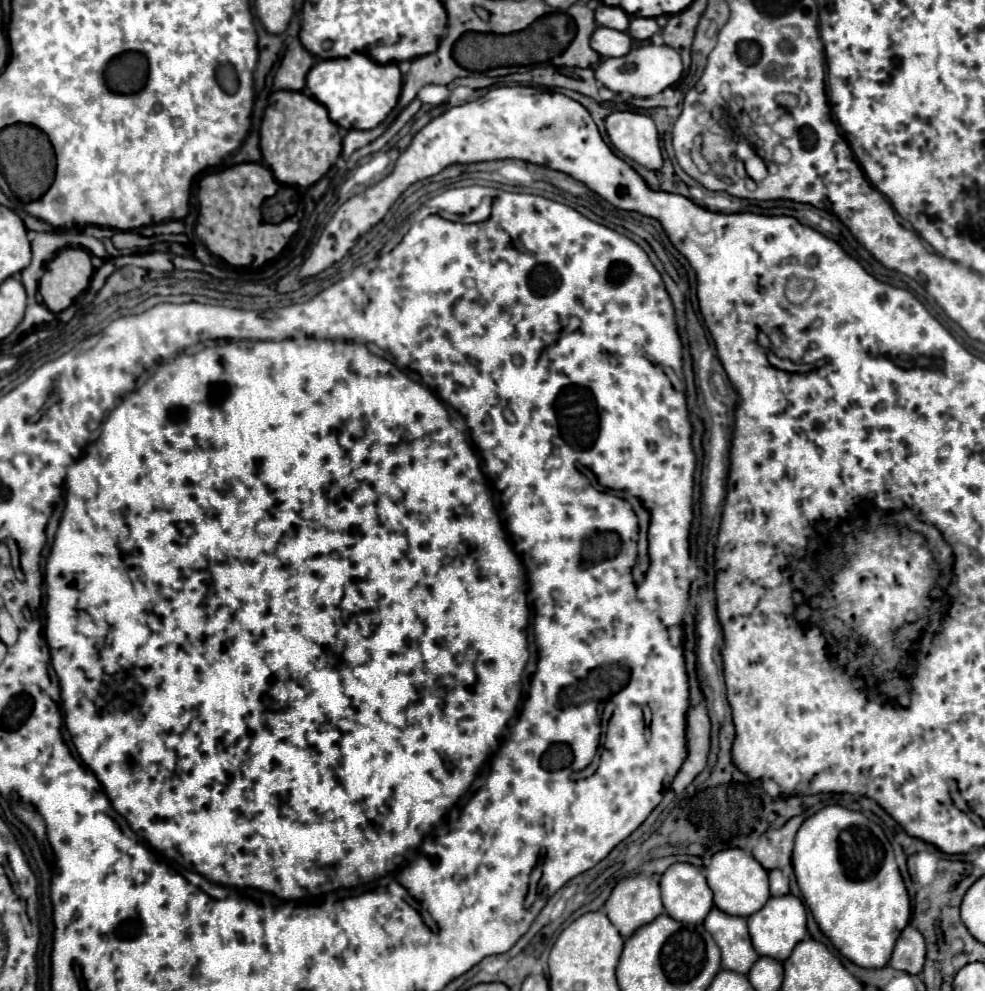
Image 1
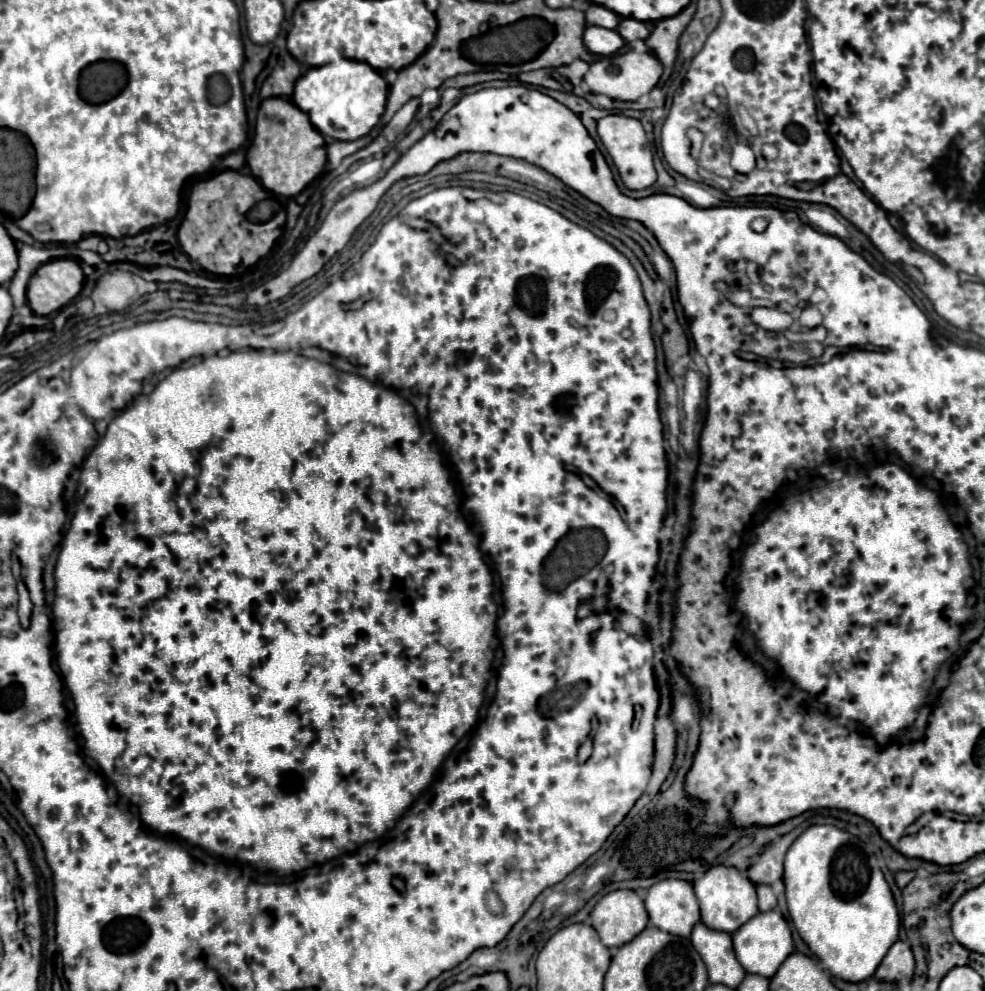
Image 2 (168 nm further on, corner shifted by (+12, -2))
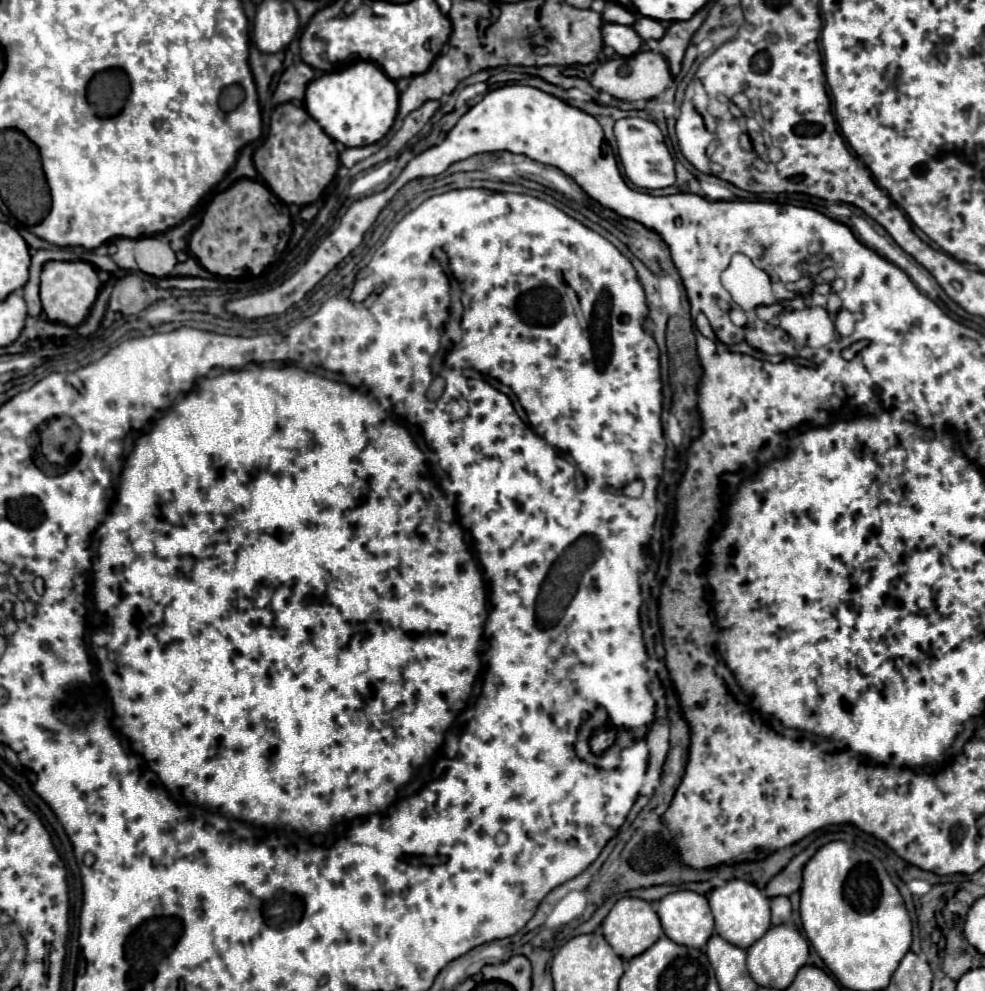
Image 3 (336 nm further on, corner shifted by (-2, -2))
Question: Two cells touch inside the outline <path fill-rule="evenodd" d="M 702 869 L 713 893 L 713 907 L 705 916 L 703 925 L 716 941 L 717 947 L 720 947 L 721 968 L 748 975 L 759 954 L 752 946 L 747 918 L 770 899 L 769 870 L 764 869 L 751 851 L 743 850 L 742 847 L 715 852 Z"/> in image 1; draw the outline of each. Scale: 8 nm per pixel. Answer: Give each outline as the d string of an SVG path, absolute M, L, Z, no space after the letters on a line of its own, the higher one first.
M742 847L726 848L715 852L702 869L707 884L712 889L713 905L722 912L748 918L770 899L769 870L764 869L751 851L743 850Z
M715 905L703 925L721 950L721 968L748 975L759 954L752 946L747 918L722 912Z

